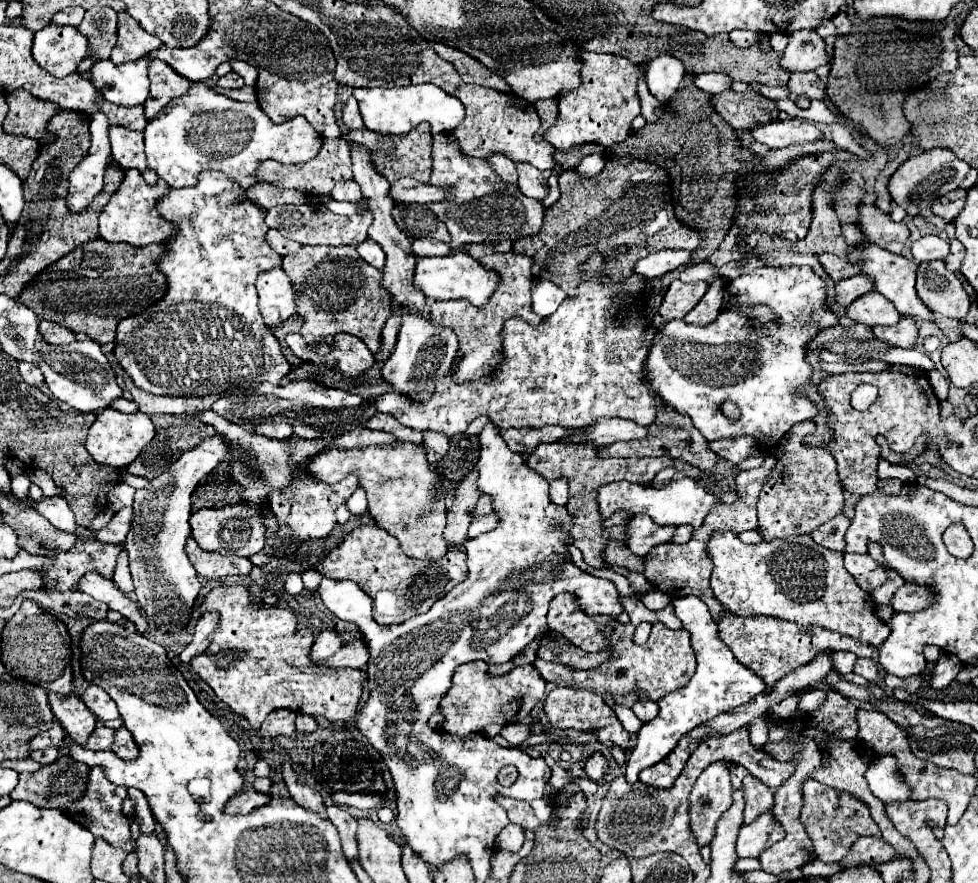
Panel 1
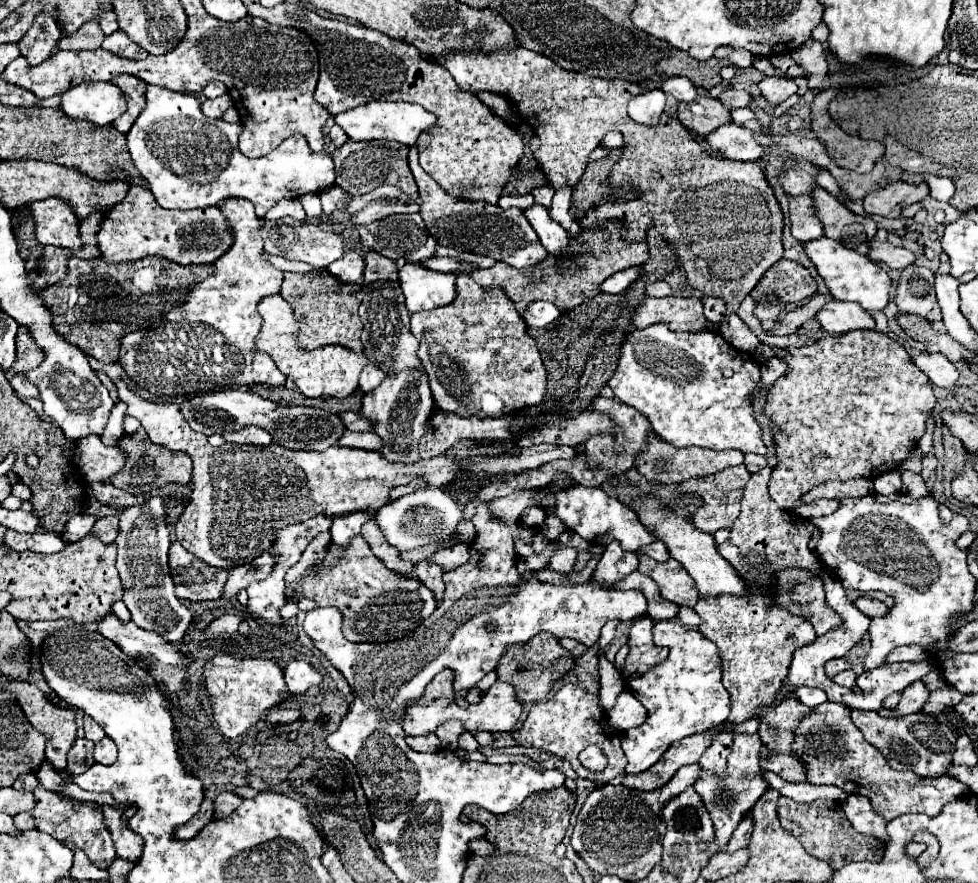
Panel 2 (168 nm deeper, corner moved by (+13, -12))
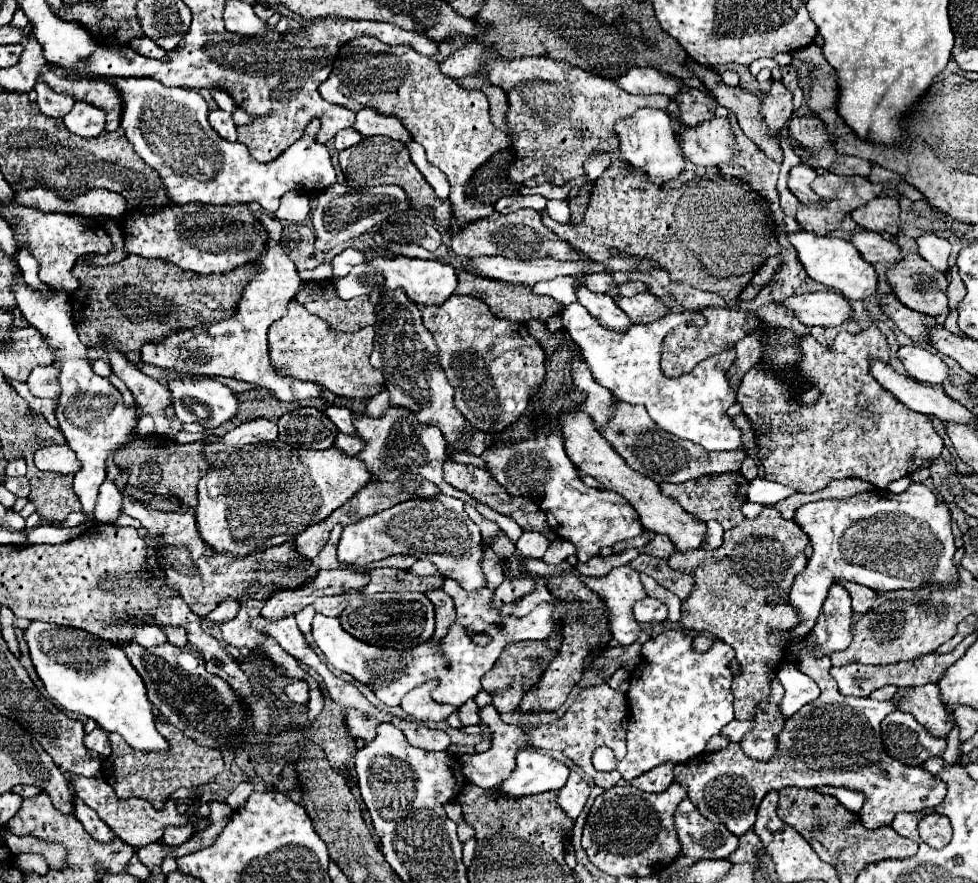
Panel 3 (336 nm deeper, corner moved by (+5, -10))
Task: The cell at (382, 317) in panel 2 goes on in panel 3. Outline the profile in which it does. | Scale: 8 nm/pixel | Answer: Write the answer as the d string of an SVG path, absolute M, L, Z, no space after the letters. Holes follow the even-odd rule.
M402 289L382 291L380 303L376 305L374 331L376 337L370 363L376 369L380 367L382 375L386 377L386 389L390 391L390 405L406 407L418 415L420 423L430 423L440 427L444 439L452 443L452 447L448 447L448 455L458 453L460 445L456 445L454 441L458 433L464 429L466 419L452 403L454 389L450 387L444 371L440 369L438 349L430 331L422 323L420 309L416 307L416 303L408 301Z

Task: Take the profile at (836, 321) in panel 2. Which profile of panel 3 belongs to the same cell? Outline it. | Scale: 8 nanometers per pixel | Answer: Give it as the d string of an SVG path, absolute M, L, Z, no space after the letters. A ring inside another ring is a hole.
M834 291L794 295L780 305L786 307L788 313L794 313L804 325L840 327L854 317L850 301Z

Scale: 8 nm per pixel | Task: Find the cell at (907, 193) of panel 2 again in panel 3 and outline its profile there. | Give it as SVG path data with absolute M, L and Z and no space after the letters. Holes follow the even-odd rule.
M874 197L866 205L852 211L852 219L870 231L882 233L888 231L890 235L898 233L898 215L900 205L896 197Z

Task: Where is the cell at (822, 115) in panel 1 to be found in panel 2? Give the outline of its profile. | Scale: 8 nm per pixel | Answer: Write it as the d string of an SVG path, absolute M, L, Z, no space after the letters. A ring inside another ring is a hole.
M744 107L744 109L732 109L732 111L730 111L730 117L732 117L732 121L734 121L734 123L742 125L744 121L748 121L748 119L754 119L754 117L756 117L756 113L754 113L752 109Z

